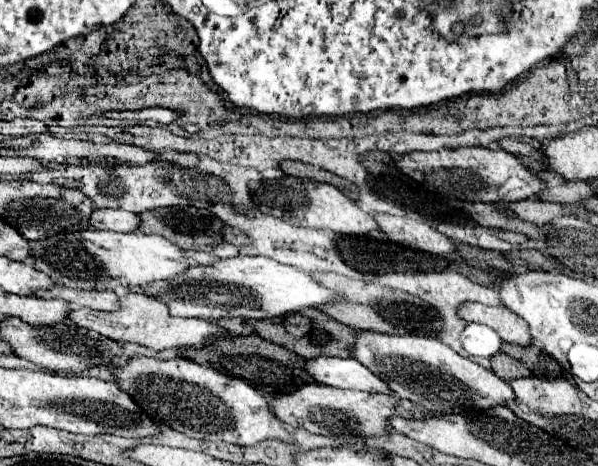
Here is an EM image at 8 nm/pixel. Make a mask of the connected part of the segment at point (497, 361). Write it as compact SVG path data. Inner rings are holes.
M499 353L499 355L493 355L491 357L491 371L497 375L497 377L501 377L501 379L517 379L517 377L529 377L531 375L531 371L523 365L523 363L519 363L517 359L513 359L513 357L509 357L509 355L505 355L505 353Z

